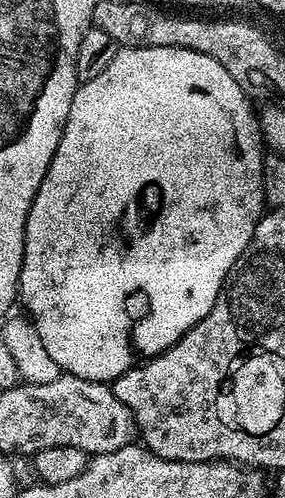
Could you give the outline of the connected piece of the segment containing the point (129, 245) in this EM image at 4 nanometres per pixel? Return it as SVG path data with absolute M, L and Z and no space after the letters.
M150 45L144 49L120 48L113 55L113 59L109 62L109 67L105 67L105 71L101 71L101 75L97 75L97 79L89 79L88 81L82 82L76 88L75 94L73 95L73 103L69 107L69 119L65 123L63 134L61 135L61 143L49 163L49 171L45 171L45 179L41 179L41 187L33 199L31 210L27 216L27 230L25 231L25 239L23 240L23 266L21 267L21 275L19 276L19 297L21 298L21 305L24 305L28 309L26 312L29 314L30 320L35 326L37 335L41 335L41 343L45 343L45 351L49 351L49 356L53 359L53 363L57 363L57 367L64 374L72 377L80 377L86 381L112 383L121 374L129 371L136 364L137 358L135 356L138 353L141 355L139 357L143 359L158 356L159 353L163 353L172 345L177 344L199 320L203 320L209 315L214 301L217 300L220 291L223 289L223 284L227 281L226 275L221 275L221 273L215 271L215 269L219 269L217 265L221 263L223 253L215 253L215 259L213 259L213 255L211 255L211 251L215 251L213 245L247 245L265 209L263 188L261 187L261 167L263 166L265 145L261 140L260 122L257 120L256 114L255 117L251 114L250 104L252 105L252 102L241 91L237 79L233 79L233 75L229 75L229 71L225 71L225 67L221 67L221 63L216 57L201 55L192 49L178 49L177 47L153 47Z

